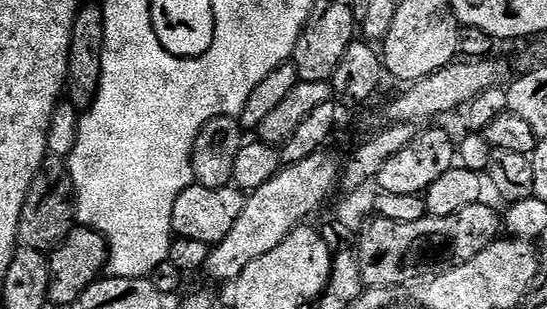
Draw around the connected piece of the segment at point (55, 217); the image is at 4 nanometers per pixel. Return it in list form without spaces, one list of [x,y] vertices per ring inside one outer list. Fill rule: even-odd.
[[[47,155],[46,161],[40,166],[28,190],[28,198],[20,214],[18,244],[23,248],[40,250],[49,254],[62,245],[64,238],[68,238],[68,234],[75,227],[76,201],[70,165],[61,156]]]

